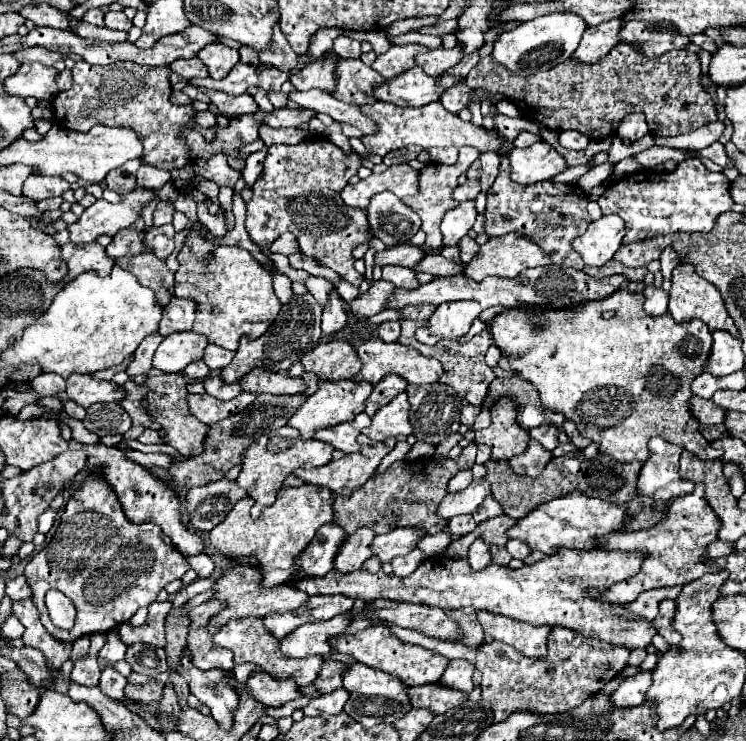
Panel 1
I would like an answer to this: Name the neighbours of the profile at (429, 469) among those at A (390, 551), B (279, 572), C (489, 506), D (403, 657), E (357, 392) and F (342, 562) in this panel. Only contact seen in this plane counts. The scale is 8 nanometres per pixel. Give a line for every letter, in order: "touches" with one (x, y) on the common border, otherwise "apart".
A: touches (402, 526)
B: touches (332, 510)
C: apart
D: apart
E: apart
F: touches (363, 526)

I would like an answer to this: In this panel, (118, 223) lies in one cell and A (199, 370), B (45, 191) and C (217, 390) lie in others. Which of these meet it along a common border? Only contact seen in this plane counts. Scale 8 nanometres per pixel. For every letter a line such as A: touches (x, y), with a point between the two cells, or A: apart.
A: apart
B: apart
C: apart

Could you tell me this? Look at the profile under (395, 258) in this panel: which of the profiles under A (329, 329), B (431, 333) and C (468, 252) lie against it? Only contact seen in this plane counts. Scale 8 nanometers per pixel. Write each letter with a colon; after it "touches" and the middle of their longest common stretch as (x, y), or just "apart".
A: apart
B: apart
C: apart

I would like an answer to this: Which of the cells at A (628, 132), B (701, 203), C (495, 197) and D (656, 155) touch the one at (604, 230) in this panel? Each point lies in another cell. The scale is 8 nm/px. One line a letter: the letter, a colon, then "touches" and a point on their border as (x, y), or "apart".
A: apart
B: touches (622, 219)
C: touches (576, 250)
D: apart

